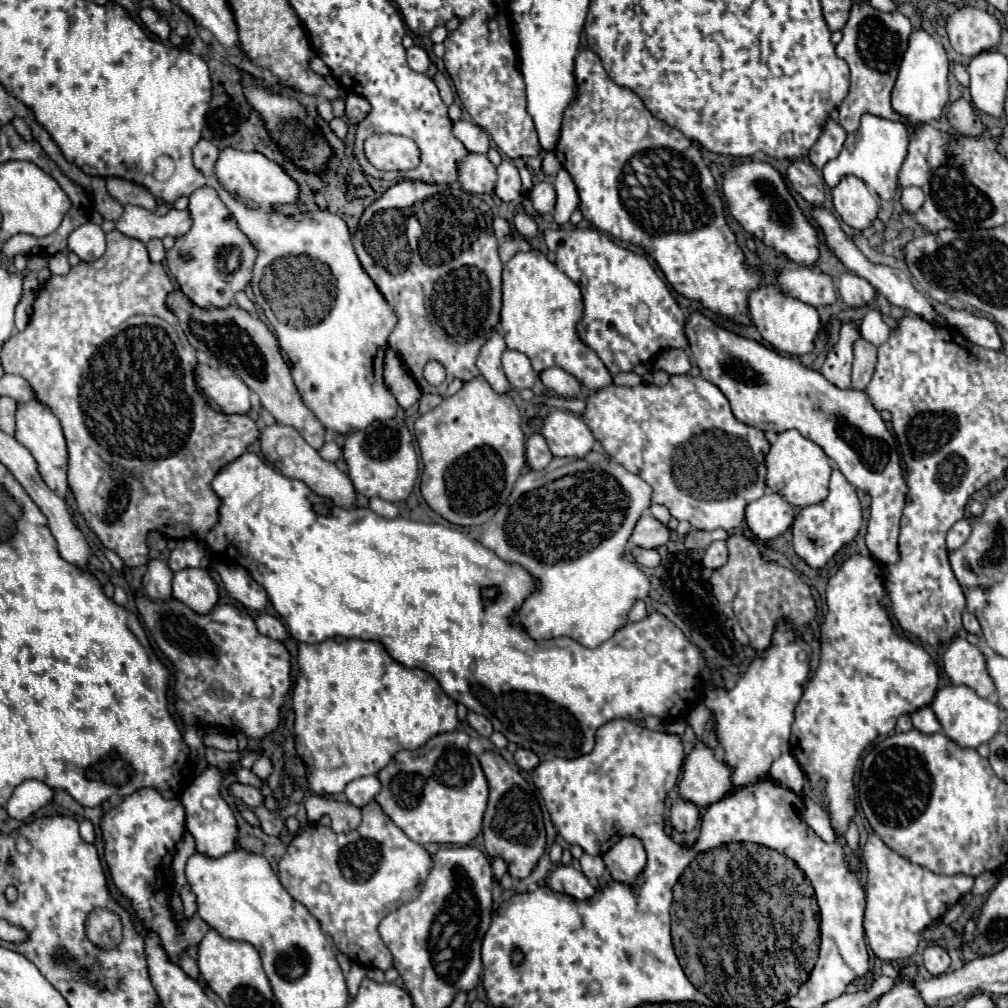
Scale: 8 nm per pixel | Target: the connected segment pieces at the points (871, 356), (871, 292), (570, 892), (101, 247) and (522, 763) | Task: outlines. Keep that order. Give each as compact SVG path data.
M861 338L859 342L855 342L853 350L855 350L853 376L851 376L853 378L853 388L855 390L865 390L871 376L873 376L875 364L877 364L877 348Z
M853 272L841 274L837 290L847 306L865 306L875 298L875 288L865 278Z
M557 866L549 876L549 888L577 900L587 900L595 894L595 888L589 884L585 874L573 866Z
M85 222L69 234L69 250L83 262L95 262L105 252L105 232L93 222Z
M517 748L517 752L515 752L515 762L519 764L519 768L521 768L521 770L531 772L531 770L539 764L539 758L537 758L537 754L535 754L533 750Z

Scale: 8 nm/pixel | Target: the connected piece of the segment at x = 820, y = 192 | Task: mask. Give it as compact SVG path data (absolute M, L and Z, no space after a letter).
M795 160L787 168L787 178L793 184L793 188L813 206L825 204L825 186L817 170L807 160Z

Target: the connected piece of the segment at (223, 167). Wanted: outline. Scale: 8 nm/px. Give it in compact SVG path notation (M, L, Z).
M225 148L215 164L215 176L227 192L243 200L247 208L253 210L273 210L277 204L297 204L299 198L299 184L277 162L261 156L259 152Z

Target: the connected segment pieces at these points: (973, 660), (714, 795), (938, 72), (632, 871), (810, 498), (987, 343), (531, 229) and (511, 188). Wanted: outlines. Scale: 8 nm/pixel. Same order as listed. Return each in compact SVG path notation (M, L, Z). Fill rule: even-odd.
M955 636L943 654L943 666L953 684L969 686L981 698L989 698L995 692L993 680L985 668L985 656L965 638Z
M697 738L697 742L683 766L683 780L679 782L679 798L689 800L697 806L709 806L709 804L721 800L731 790L731 776L733 776L733 766L725 764L723 760L717 760L715 750L711 746L707 746L701 738Z
M913 30L909 36L909 46L903 54L903 62L899 68L893 94L891 94L893 110L907 116L913 124L937 120L943 112L943 106L949 102L947 72L949 72L949 58L943 44L939 44L925 30Z
M633 836L621 838L607 854L603 854L603 860L613 876L613 880L621 884L635 884L637 876L645 870L647 856L641 846L641 842Z
M785 430L777 434L775 442L771 442L771 448L765 456L765 466L767 466L767 480L765 480L767 488L797 508L817 504L827 496L831 460L817 444L803 438L797 430Z
M935 304L935 310L951 324L951 328L957 328L957 332L961 332L967 340L991 350L1001 348L1001 338L997 334L997 328L987 318L977 318L963 310L951 310L943 304Z
M517 210L515 218L513 218L513 226L515 226L521 234L525 234L525 236L535 236L535 232L537 232L537 224L535 224L525 212L521 212L521 210Z
M503 160L501 166L497 168L497 186L495 186L495 194L503 200L503 202L517 202L521 200L521 178L519 178L519 170L515 168L513 162Z

